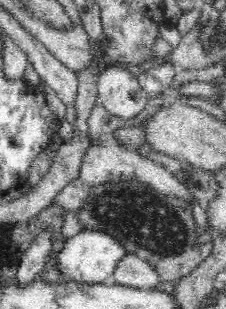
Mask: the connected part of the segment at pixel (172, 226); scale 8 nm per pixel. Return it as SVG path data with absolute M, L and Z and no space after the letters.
M108 180L86 188L86 202L76 210L76 218L83 231L104 233L122 245L126 252L143 259L159 275L164 283L176 282L190 274L202 260L202 250L197 244L196 224L190 203L156 190L140 180Z

